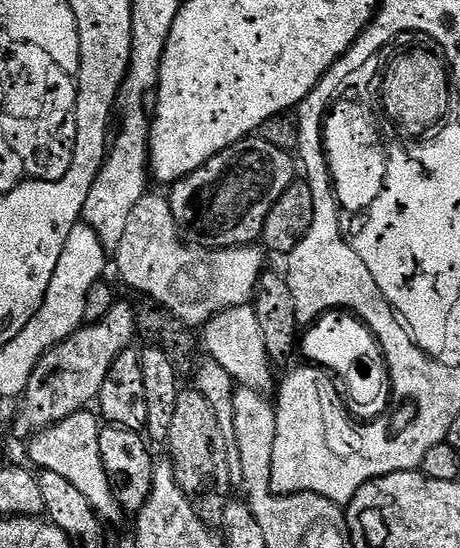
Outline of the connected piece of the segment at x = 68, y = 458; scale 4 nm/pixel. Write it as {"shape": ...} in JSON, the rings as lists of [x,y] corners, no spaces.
{"shape":[[[82,410],[73,416],[63,418],[58,424],[41,429],[28,441],[28,444],[30,443],[28,463],[38,469],[67,478],[67,482],[71,482],[71,486],[76,486],[83,493],[83,498],[91,502],[91,506],[102,521],[112,525],[111,523],[117,524],[121,519],[126,519],[127,513],[115,498],[113,487],[107,478],[107,470],[103,468],[103,454],[99,454],[99,434],[102,425],[97,424],[98,417],[94,416],[89,410]]]}

